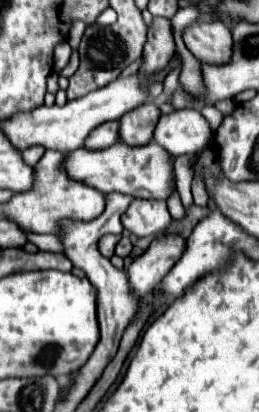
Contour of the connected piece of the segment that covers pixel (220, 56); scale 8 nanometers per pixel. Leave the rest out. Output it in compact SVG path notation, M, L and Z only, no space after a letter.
M195 20L183 30L183 42L191 54L207 64L227 62L231 56L231 30L223 22Z

